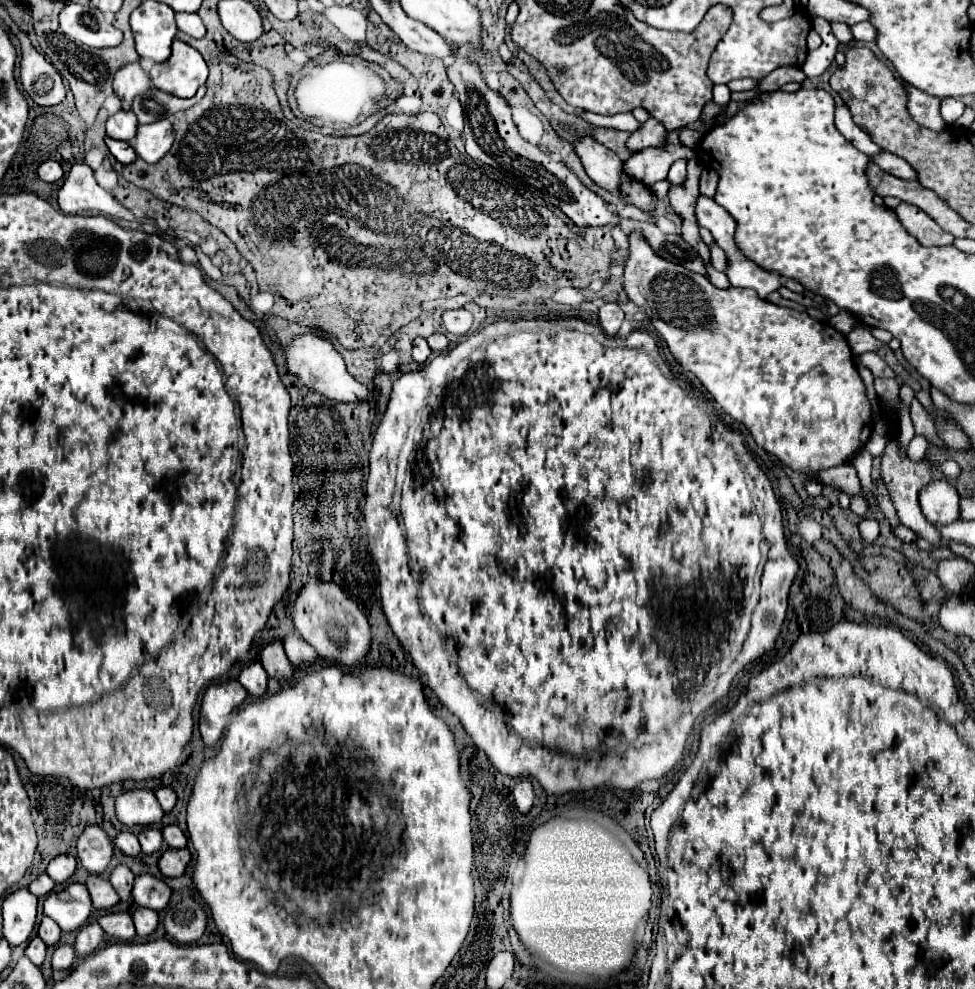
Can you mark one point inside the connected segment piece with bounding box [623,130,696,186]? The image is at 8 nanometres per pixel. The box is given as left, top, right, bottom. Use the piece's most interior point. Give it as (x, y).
(649, 165)

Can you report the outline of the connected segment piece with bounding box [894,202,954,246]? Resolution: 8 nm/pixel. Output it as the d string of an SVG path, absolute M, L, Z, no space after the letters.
M900 204L896 210L898 220L902 222L902 226L922 244L922 246L946 246L952 244L954 236L950 236L948 232L944 232L926 212L922 212L916 206L910 204Z

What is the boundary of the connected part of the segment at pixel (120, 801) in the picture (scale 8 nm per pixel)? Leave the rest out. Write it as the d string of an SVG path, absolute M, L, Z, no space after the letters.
M130 790L116 798L116 816L126 826L158 824L164 814L152 790Z

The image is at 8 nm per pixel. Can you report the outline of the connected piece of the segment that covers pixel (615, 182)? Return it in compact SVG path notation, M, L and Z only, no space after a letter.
M584 136L582 140L574 142L574 146L584 164L586 174L604 190L620 194L622 160L612 150L598 144L590 136Z

